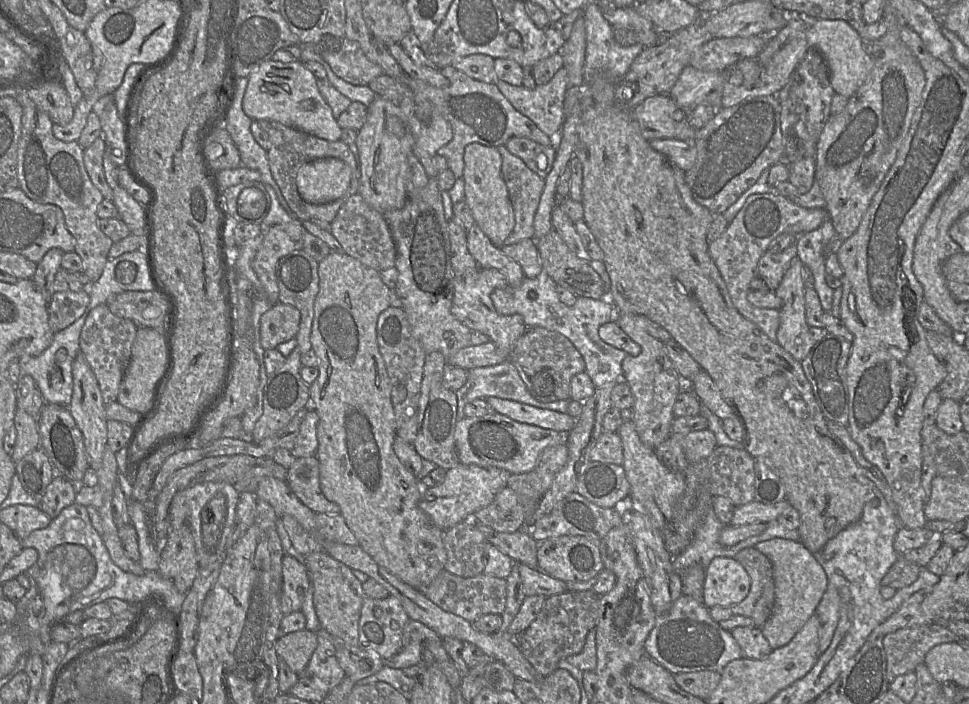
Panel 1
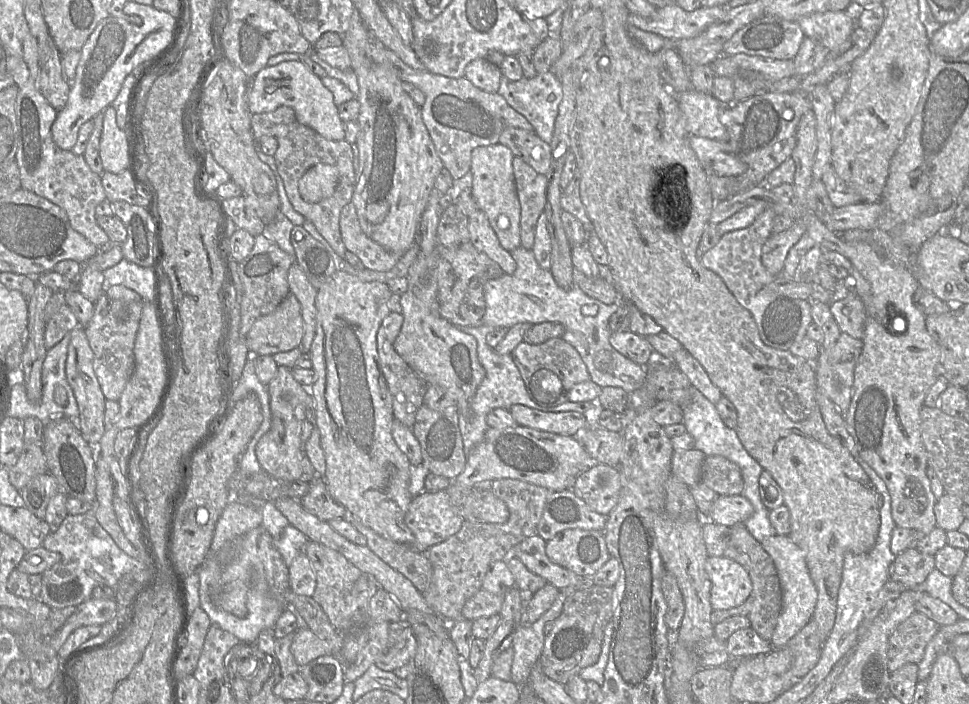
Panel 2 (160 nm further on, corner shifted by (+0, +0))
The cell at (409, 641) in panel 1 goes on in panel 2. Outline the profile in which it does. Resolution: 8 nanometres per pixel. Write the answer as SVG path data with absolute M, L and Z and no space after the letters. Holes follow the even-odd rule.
M405 618L391 622L387 647L377 657L375 665L382 670L393 672L407 664L414 657L416 650L417 639L410 623Z

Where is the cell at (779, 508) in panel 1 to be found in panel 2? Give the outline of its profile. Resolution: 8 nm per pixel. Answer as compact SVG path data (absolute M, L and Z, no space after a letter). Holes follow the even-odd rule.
M742 495L718 496L707 520L732 527L744 523L754 512L750 501Z

